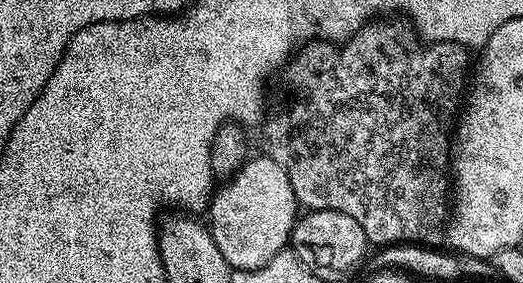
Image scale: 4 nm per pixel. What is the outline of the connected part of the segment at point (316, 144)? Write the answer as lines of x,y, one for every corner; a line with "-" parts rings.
397,17
374,18
362,25
358,31
354,31
352,39
344,40
342,47
345,48
342,51
333,41
310,41
300,48
295,58
288,64
284,75
286,74
287,82
294,83
309,98
309,104
306,107
293,107
290,111
281,111
278,115
270,114
264,120
263,151
269,158
283,165
283,173
287,173
291,189
295,189
295,197
302,208
309,211
338,211
347,213
347,217
355,217
355,221
363,225
363,233
370,244
437,245
440,244
440,239
442,242
446,238
447,220
451,214
451,136
455,131
455,120
458,118
459,108
467,91
467,80
471,75
470,52
460,43
435,43
428,48
430,51
424,51
423,48
417,47
419,39
414,28
409,25
404,27
400,21
402,22

